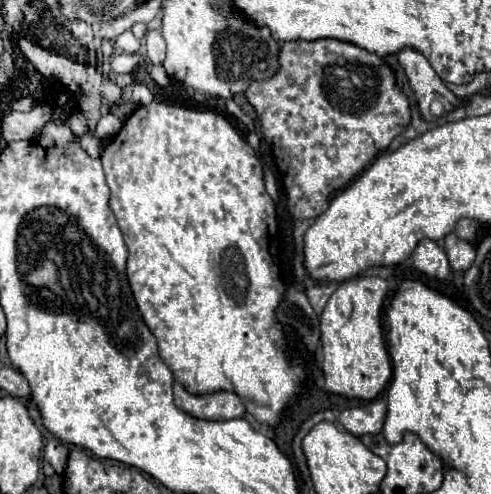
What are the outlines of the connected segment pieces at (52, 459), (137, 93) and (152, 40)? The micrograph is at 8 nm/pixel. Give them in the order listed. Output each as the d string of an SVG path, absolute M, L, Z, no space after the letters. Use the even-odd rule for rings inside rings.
M49 440L49 442L45 444L43 458L53 466L53 470L55 470L57 474L63 474L65 464L67 464L67 458L69 458L69 450L67 450L67 446L61 444L59 440Z
M137 84L137 86L133 88L133 102L135 102L137 106L147 106L147 104L151 104L151 102L153 102L151 90L149 90L147 86L143 86L143 84Z
M151 30L147 36L147 56L151 64L161 64L165 60L165 40L161 34L157 34L157 30Z

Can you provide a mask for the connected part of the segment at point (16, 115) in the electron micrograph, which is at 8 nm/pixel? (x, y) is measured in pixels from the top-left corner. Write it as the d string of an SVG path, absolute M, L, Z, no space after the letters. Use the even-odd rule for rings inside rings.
M39 102L37 106L33 106L33 110L25 112L5 112L3 118L3 138L7 142L13 140L33 140L39 136L39 132L43 130L43 126L49 122L51 118L51 108L43 102Z

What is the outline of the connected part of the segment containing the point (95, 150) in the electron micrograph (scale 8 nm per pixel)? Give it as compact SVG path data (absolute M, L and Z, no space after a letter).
M85 134L79 138L79 144L81 148L91 156L91 158L99 158L101 150L99 150L99 140L93 136L93 134Z

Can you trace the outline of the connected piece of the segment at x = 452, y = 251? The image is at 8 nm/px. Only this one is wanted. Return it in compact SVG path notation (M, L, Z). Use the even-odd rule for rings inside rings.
M455 234L445 238L445 252L449 258L449 266L453 272L465 272L475 260L475 248L469 242L459 240Z

